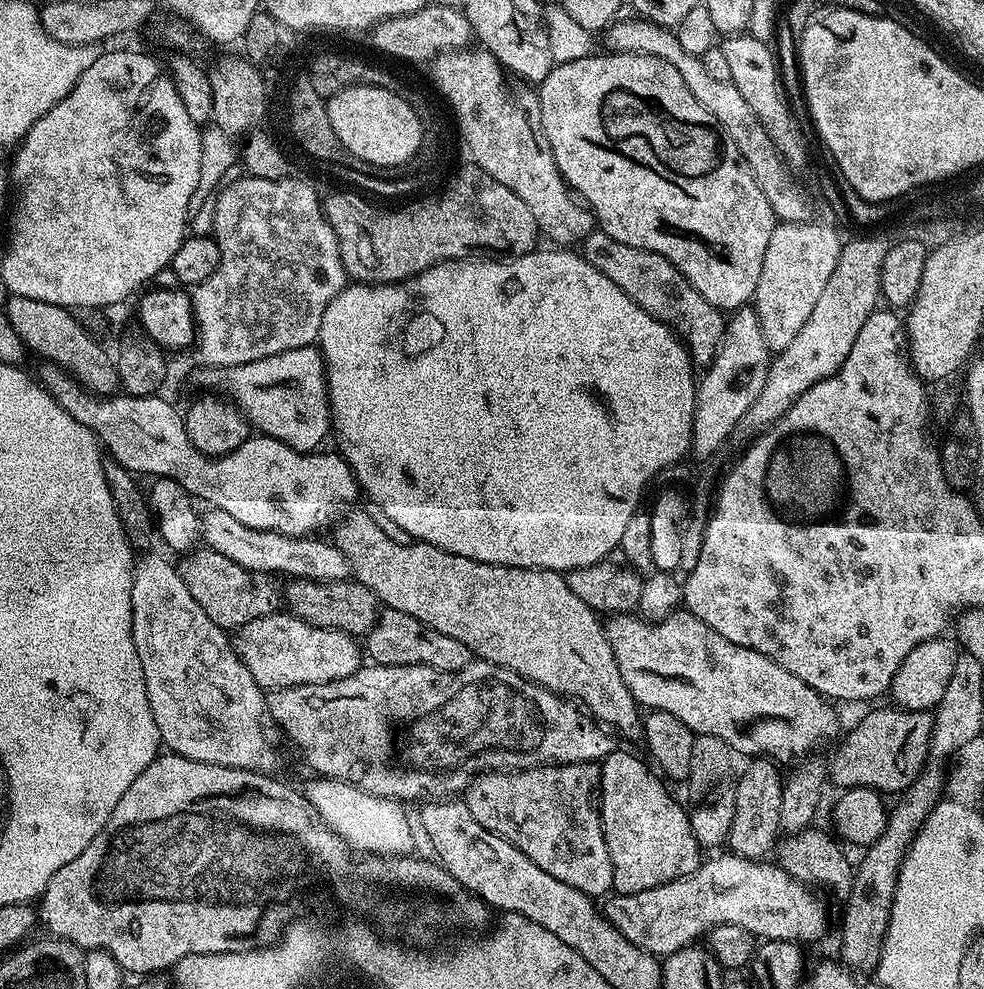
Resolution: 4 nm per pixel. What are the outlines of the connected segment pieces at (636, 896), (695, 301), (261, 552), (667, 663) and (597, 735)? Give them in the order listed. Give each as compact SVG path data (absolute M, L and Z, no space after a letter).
M733 854L716 856L713 860L705 859L700 867L695 868L688 876L662 886L654 886L641 892L621 892L612 894L603 901L602 915L609 920L620 933L634 946L651 952L657 958L674 954L679 948L691 945L695 936L703 937L716 924L733 924L742 926L742 930L751 932L764 940L790 940L805 942L816 940L828 928L829 909L818 910L821 897L815 891L788 876L775 863L747 860Z
M593 230L593 232L591 232L590 235L583 240L582 249L583 248L584 250L582 250L582 257L584 261L586 261L591 268L597 268L606 279L608 279L610 282L614 282L614 286L618 286L620 289L622 289L622 291L624 291L627 296L635 297L637 295L636 288L640 292L646 291L648 284L664 284L664 296L658 297L657 300L655 294L652 292L644 292L641 294L641 296L638 296L638 303L640 307L644 308L647 312L651 312L652 315L656 317L656 319L660 320L663 324L668 325L668 327L671 328L672 331L680 337L684 347L688 349L688 354L692 358L693 365L700 366L701 364L701 366L707 366L711 364L713 358L716 356L716 349L720 347L720 339L724 337L724 326L726 323L725 317L722 315L720 309L710 306L710 302L706 302L706 300L702 298L702 296L698 294L696 290L689 286L688 281L684 278L684 275L681 274L681 272L679 272L678 269L675 268L675 266L671 264L669 260L666 260L658 254L654 254L653 252L642 250L641 248L631 248L630 246L626 246L622 242L618 242L614 238L610 238L605 232L601 232L599 230Z
M208 508L205 513L200 516L203 543L230 558L230 562L238 562L238 566L248 572L266 572L280 578L309 580L329 586L335 586L352 576L350 562L346 562L346 554L338 550L335 542L328 541L327 544L324 538L283 536L277 532L254 530L250 526L242 526L238 518L230 518L226 510Z
M677 610L659 622L625 614L609 619L606 631L622 682L637 705L674 714L674 718L681 720L696 736L716 736L741 757L773 756L776 762L792 760L826 743L836 732L836 712L832 709L835 707L825 697L753 648L726 642L722 634L710 630L693 612Z
M537 687L534 696L540 700L540 708L537 712L544 721L542 742L538 748L532 751L523 750L518 746L508 747L508 744L503 746L500 749L500 756L502 756L501 767L503 769L539 768L543 767L545 763L595 763L602 761L616 749L616 743L613 742L608 733L604 732L606 730L603 727L596 725L593 721L590 721L591 723L584 722L585 713L579 705L567 702L563 697L549 691L547 688Z

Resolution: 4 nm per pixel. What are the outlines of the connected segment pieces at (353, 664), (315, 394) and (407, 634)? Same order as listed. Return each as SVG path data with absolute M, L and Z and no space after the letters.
M291 614L280 615L258 618L242 630L242 659L261 688L275 690L293 688L296 684L325 684L346 678L361 668L362 648L353 637L329 628L311 628L306 621Z
M309 346L279 352L254 362L240 364L236 376L248 386L248 410L244 419L257 433L274 438L299 452L314 452L321 447L324 439L329 439L332 426L332 410L328 402L328 378L324 357L319 347Z
M384 608L381 611L376 625L367 634L366 643L367 659L382 666L425 664L438 671L458 672L474 659L471 650L458 642L458 638L446 638L446 634L438 634L438 630L418 622L418 618L410 618L410 614L402 614L402 610L393 608Z

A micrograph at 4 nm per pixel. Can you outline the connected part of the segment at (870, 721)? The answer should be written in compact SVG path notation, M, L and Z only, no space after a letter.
M899 706L892 708L876 708L873 712L868 712L860 721L857 722L856 728L848 732L848 737L840 744L840 749L836 752L836 757L832 760L832 780L837 784L840 790L849 788L872 788L880 794L886 792L899 793L905 789L908 782L900 776L893 776L894 772L900 766L900 760L903 758L906 750L905 744L908 743L912 735L920 726L921 713L905 710Z

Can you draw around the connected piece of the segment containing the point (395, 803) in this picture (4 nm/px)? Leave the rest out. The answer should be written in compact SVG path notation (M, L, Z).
M316 778L306 789L306 795L320 817L357 853L402 856L413 851L412 828L408 825L405 805L401 801L372 796L354 784L327 778Z

